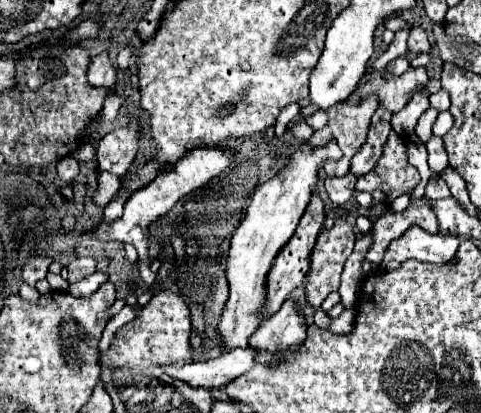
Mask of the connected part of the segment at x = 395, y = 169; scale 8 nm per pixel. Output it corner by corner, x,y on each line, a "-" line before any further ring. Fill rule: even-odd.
390,131
382,157
370,173
358,177
356,191
366,191
378,203
384,201
386,205
392,203
398,195
410,193
420,183
420,175
416,167
408,163
406,149
406,139
396,131

